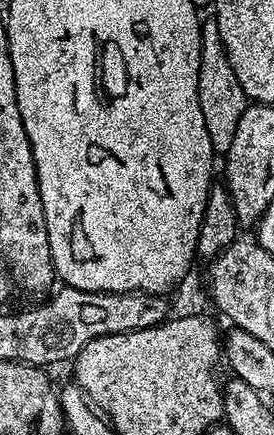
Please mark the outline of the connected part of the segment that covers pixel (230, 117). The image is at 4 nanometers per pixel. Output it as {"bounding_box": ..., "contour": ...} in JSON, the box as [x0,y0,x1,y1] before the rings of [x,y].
{"bounding_box":[197,17,248,155],"contour":[[[213,17],[202,21],[200,75],[197,79],[197,93],[200,99],[200,111],[204,114],[204,123],[215,154],[224,155],[232,145],[236,126],[248,104],[248,99],[232,71],[230,60],[223,49],[219,35],[218,21]]]}

